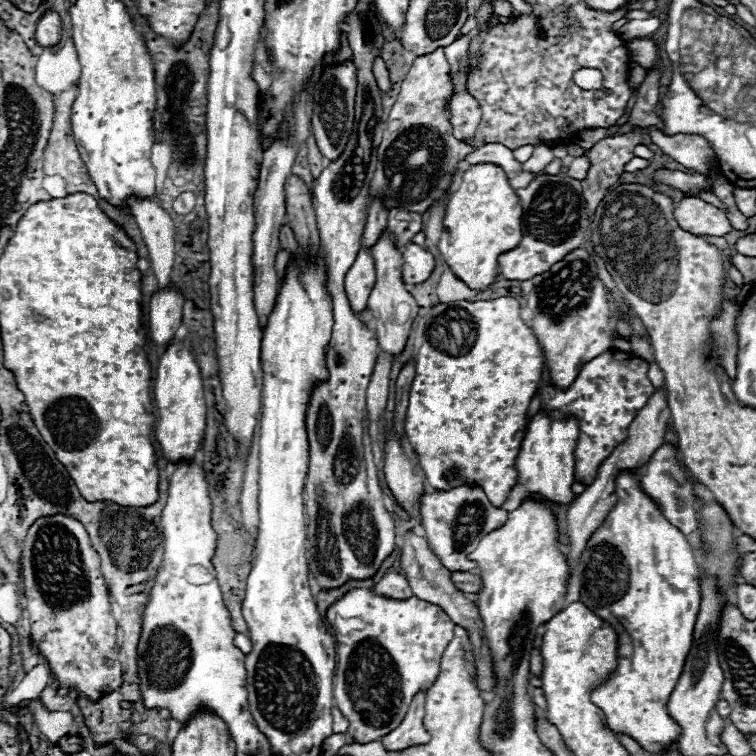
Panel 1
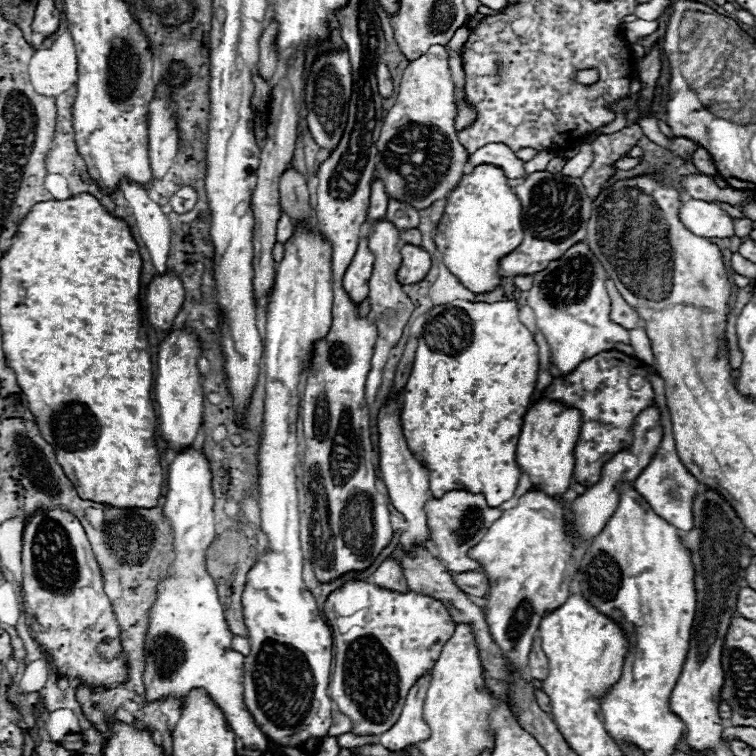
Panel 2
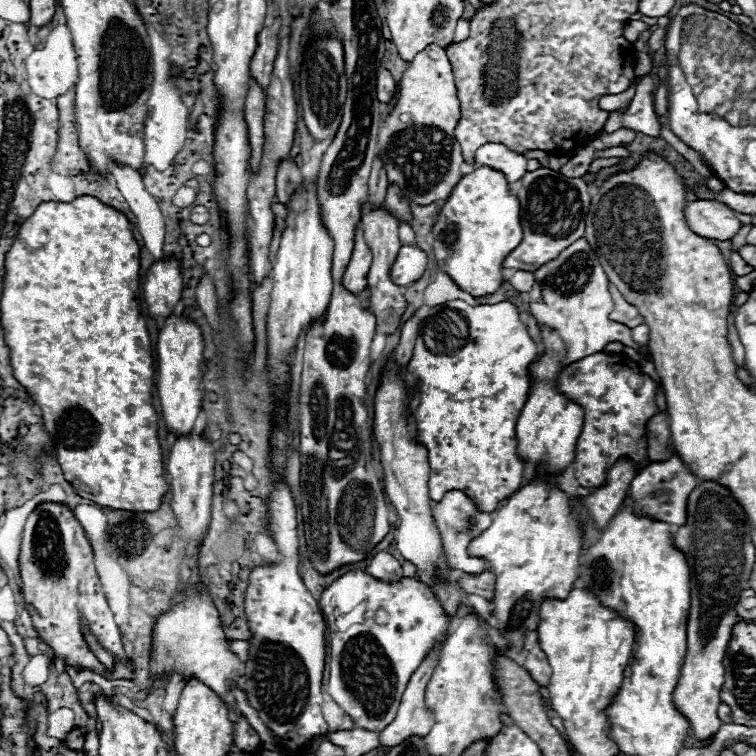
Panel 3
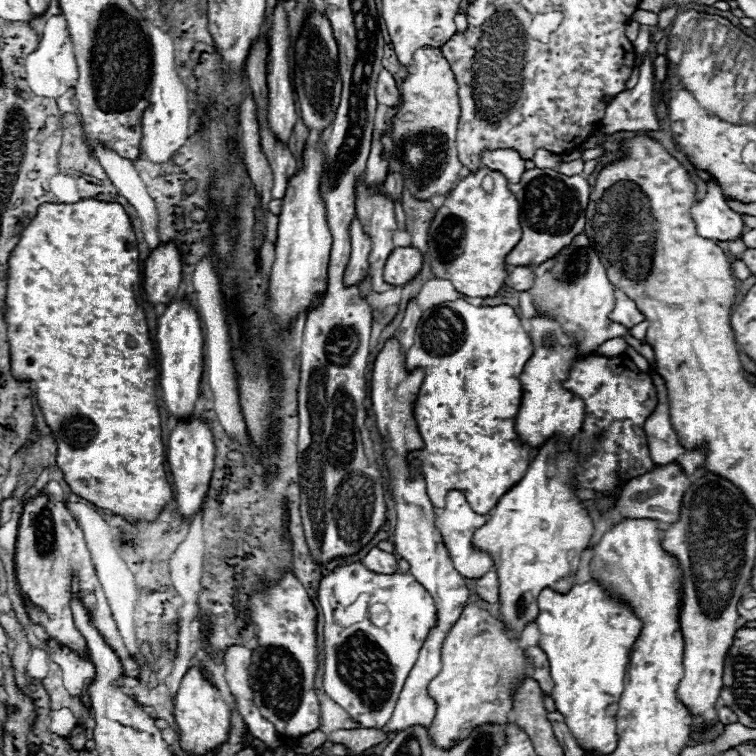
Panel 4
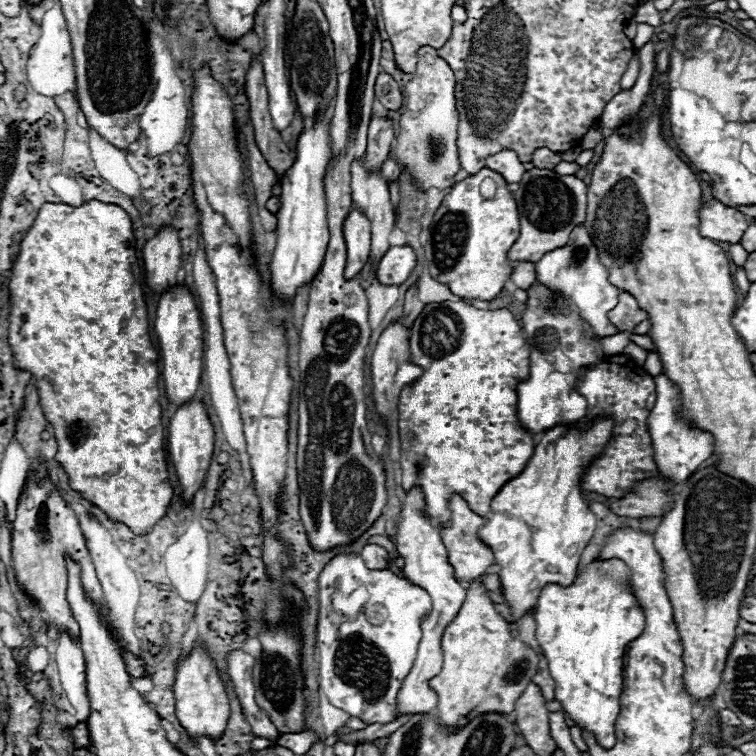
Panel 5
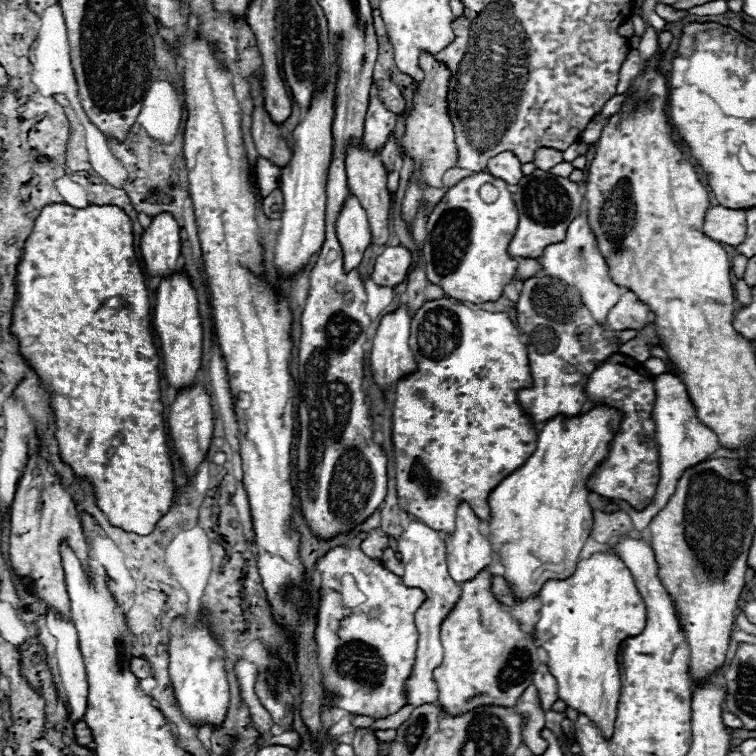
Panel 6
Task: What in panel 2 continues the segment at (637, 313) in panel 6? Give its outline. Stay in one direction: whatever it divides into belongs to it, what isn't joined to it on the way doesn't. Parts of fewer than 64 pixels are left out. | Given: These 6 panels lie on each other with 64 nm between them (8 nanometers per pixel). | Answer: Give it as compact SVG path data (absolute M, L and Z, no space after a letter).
M606 278L606 290L608 290L610 298L612 298L610 318L612 318L616 324L620 324L620 326L624 326L624 328L628 328L628 330L636 328L640 316L636 314L636 310L634 310L632 306L628 306L628 304L624 302L624 298L620 296L620 292L616 290L616 286L614 286L614 282L612 282L610 278Z

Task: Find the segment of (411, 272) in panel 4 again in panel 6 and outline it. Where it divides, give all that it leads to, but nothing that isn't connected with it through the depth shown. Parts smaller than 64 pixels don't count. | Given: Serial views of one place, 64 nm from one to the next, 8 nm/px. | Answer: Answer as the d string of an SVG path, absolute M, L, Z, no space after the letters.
M388 246L374 264L372 280L380 286L396 286L406 280L412 266L412 252L404 246Z

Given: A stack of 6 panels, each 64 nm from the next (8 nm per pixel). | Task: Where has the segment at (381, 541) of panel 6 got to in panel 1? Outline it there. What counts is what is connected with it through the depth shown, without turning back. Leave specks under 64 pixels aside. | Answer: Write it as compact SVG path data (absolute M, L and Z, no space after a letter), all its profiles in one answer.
M388 572L374 588L376 594L388 596L394 600L406 600L412 596L412 588L408 586L408 580L398 572Z

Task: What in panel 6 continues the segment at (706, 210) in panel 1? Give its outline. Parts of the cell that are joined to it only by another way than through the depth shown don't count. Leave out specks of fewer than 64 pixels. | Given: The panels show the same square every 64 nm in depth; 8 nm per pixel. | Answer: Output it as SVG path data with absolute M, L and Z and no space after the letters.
M710 206L704 216L702 232L716 242L738 246L746 236L746 214L744 210Z

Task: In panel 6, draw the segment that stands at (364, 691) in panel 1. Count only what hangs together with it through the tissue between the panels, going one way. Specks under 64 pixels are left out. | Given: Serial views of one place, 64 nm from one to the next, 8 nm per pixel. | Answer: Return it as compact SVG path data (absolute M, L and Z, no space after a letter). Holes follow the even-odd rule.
M338 546L330 550L324 558L320 558L314 576L320 588L320 606L316 610L318 614L316 614L314 638L318 644L318 664L322 672L324 690L336 698L334 706L348 710L350 714L356 716L372 716L374 720L380 720L398 712L406 704L402 688L408 676L412 674L416 660L418 628L414 624L414 614L426 600L426 594L420 588L404 586L402 578L386 570L378 560L370 560L368 556L362 554L362 550L358 548L350 550L348 546ZM348 582L354 584L366 596L366 602L350 610L342 610L340 594Z

